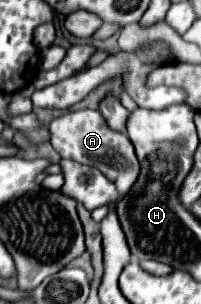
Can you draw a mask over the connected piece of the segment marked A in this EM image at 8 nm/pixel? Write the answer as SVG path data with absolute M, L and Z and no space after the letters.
M94 109L70 111L62 117L52 119L48 123L48 131L50 131L50 143L60 153L62 159L74 159L78 163L98 167L116 185L120 195L124 195L136 181L136 177L140 173L140 165L138 165L130 139L124 133L112 131L106 125L100 111L94 111Z

